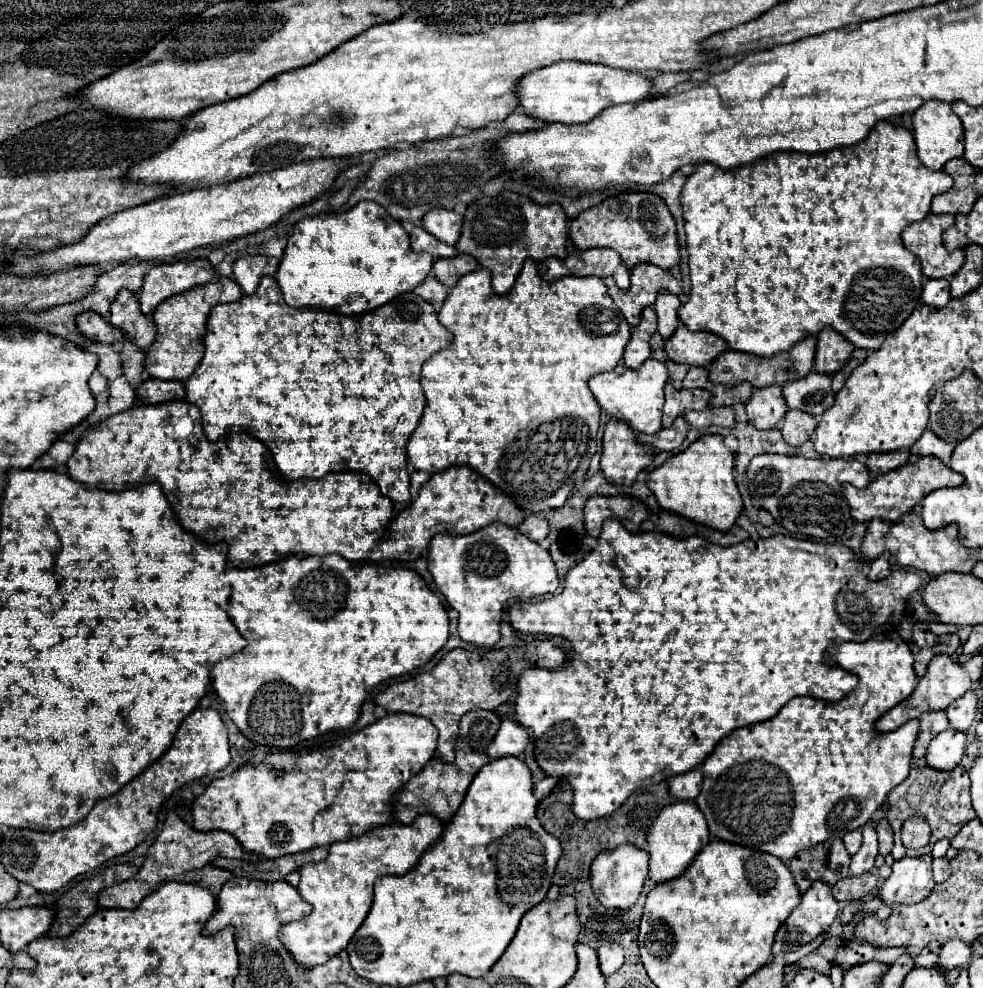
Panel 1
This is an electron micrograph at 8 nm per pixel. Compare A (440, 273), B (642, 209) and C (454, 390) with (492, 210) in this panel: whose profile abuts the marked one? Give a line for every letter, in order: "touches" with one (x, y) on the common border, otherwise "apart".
A: touches (471, 256)
B: touches (568, 229)
C: touches (490, 282)

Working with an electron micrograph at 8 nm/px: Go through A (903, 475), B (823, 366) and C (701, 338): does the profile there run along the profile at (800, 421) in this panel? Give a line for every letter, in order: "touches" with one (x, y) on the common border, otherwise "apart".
A: apart
B: apart
C: apart

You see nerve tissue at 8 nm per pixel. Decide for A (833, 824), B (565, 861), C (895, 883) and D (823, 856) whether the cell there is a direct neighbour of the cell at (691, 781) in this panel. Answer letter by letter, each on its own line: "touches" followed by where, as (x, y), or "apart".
A: touches (700, 783)
B: touches (669, 791)
C: apart
D: apart

